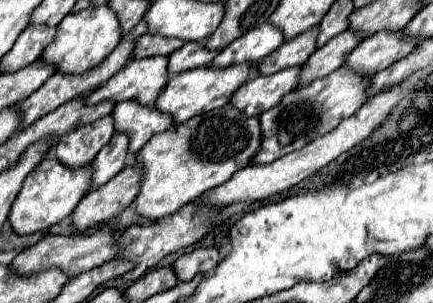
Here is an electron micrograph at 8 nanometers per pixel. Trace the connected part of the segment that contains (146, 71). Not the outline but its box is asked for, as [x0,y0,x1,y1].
[87,57,167,105]

